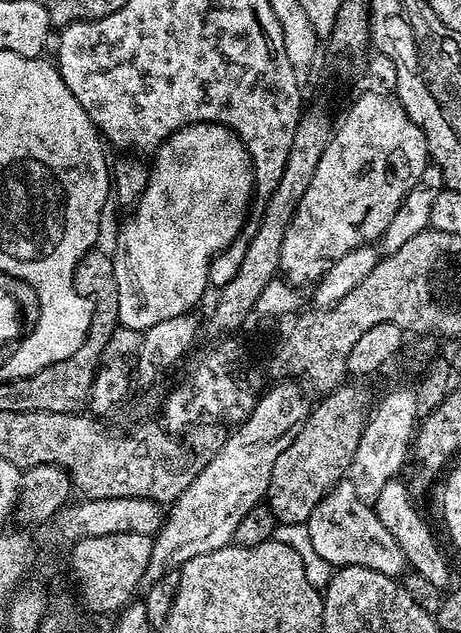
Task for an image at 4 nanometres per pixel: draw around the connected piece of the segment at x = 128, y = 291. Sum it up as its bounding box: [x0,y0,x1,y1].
[113,121,255,332]

